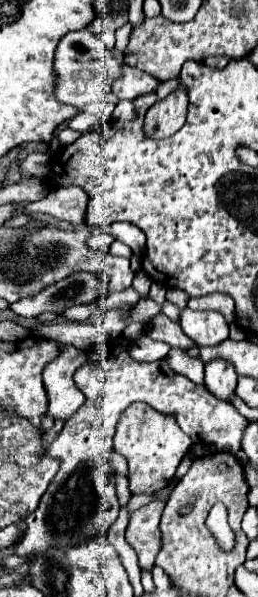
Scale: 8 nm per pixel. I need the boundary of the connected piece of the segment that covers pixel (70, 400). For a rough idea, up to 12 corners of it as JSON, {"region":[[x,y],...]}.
{"region":[[61,345],[43,369],[47,415],[67,421],[85,401],[73,373],[85,353]]}

